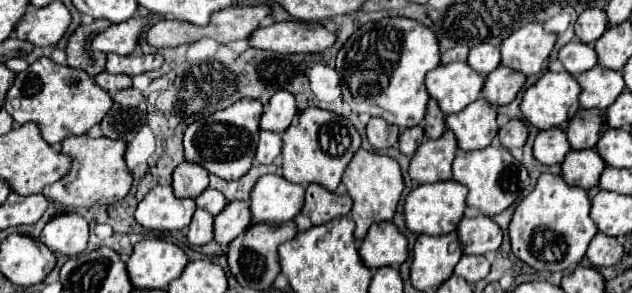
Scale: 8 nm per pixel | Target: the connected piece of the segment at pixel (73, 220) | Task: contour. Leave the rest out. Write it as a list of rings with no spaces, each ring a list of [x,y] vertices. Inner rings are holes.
[[[76,213],[56,215],[46,223],[40,241],[54,253],[74,257],[86,249],[88,243],[88,223]]]

